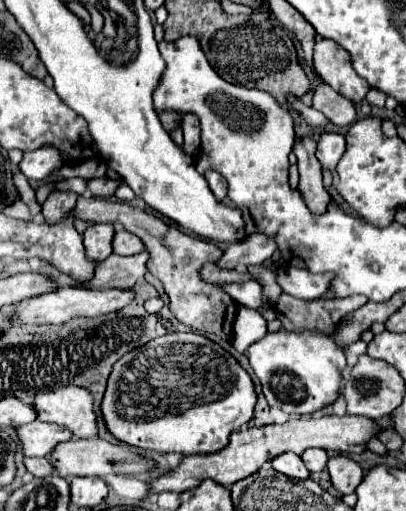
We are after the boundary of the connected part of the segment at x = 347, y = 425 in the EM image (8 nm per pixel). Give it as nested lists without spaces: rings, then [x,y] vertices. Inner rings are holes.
[[[321,414],[321,416],[311,416],[311,418],[289,418],[289,420],[283,422],[283,424],[269,424],[269,426],[263,426],[263,428],[249,428],[249,430],[245,430],[245,432],[237,430],[235,434],[231,434],[229,444],[227,444],[223,450],[213,452],[213,454],[193,454],[193,456],[185,456],[183,462],[181,462],[175,470],[171,470],[171,472],[167,472],[167,474],[163,474],[163,476],[151,480],[151,492],[163,492],[163,490],[185,492],[185,490],[193,490],[193,488],[197,488],[205,478],[211,478],[211,480],[215,480],[215,482],[219,482],[219,484],[223,484],[223,486],[233,486],[235,482],[239,482],[239,480],[243,480],[243,478],[255,474],[265,462],[271,462],[273,458],[277,458],[277,456],[283,454],[283,452],[293,452],[293,454],[299,454],[299,456],[301,456],[307,448],[323,448],[323,450],[327,450],[327,452],[337,452],[337,454],[361,454],[361,452],[367,450],[365,444],[367,444],[369,440],[377,438],[383,430],[385,430],[385,428],[379,426],[379,424],[377,424],[375,420],[371,420],[371,418],[365,418],[365,416],[349,416],[349,414],[345,414],[345,416]]]

